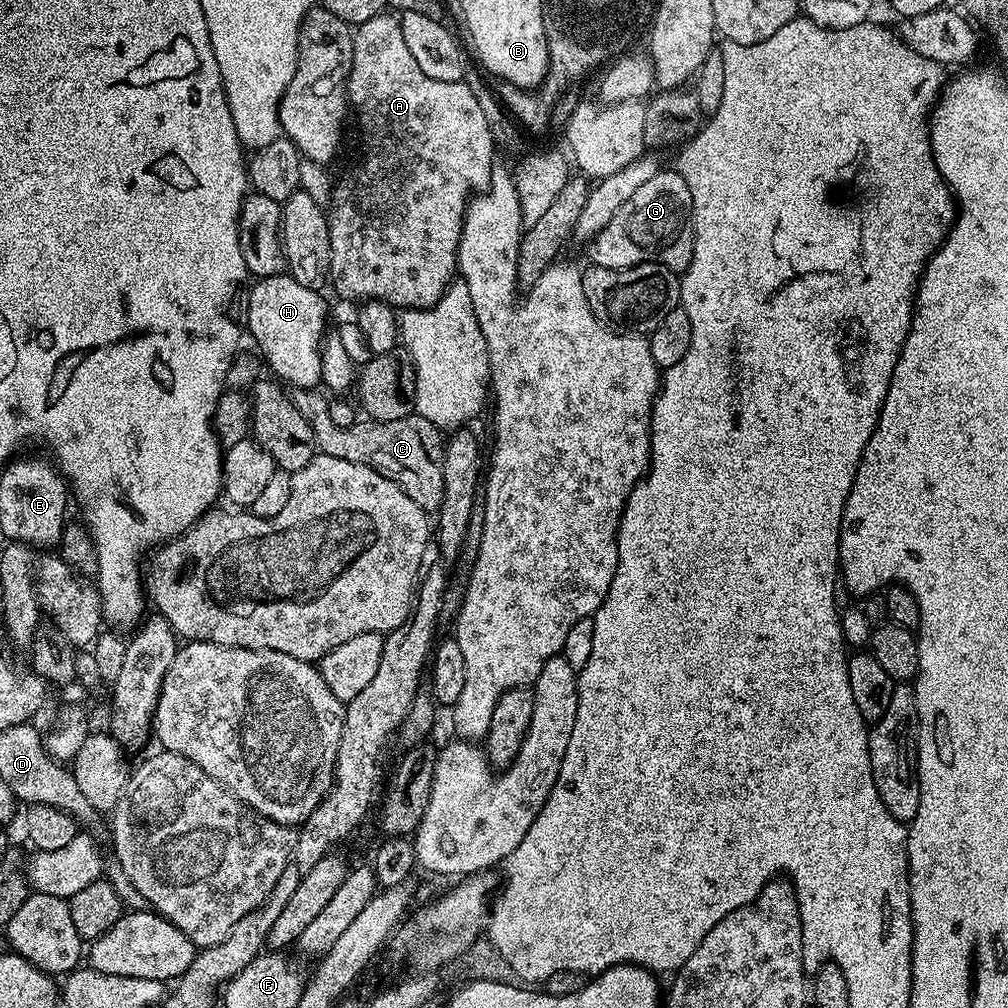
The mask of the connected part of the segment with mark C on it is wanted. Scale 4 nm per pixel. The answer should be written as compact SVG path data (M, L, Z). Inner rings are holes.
M297 388L291 393L291 397L298 414L302 414L306 422L310 422L310 430L314 430L316 447L323 455L370 466L375 472L382 473L402 490L406 490L406 494L410 494L410 499L418 502L418 506L422 506L424 512L439 513L444 497L444 479L442 478L444 466L438 459L437 453L436 456L432 453L436 448L436 443L438 443L437 448L441 443L441 433L435 424L413 414L406 418L398 418L394 422L377 422L364 418L343 428L334 426L334 422L330 422L323 391L316 388Z

